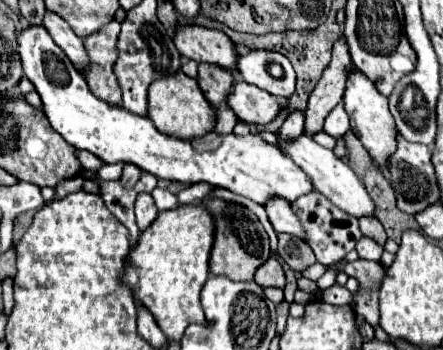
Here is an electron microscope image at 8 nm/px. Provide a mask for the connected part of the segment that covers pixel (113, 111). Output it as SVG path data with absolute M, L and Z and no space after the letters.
M30 26L28 30L20 32L18 44L24 74L42 98L42 110L50 126L70 146L92 152L104 164L128 162L142 168L144 172L154 174L156 178L178 180L182 184L206 182L210 186L226 188L234 194L246 196L260 206L264 206L274 196L284 198L292 204L302 194L310 194L314 190L304 170L296 166L292 158L286 158L278 146L264 142L256 132L250 132L246 136L222 136L210 132L198 140L180 140L162 134L148 116L138 116L126 108L110 106L98 100L90 92L80 72L74 70L74 64L66 58L64 50L56 46L56 42L42 26Z

